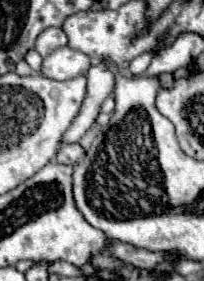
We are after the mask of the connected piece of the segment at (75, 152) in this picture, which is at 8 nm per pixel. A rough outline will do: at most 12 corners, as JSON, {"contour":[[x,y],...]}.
{"contour":[[80,144],[58,148],[54,162],[78,164],[84,156]]}

